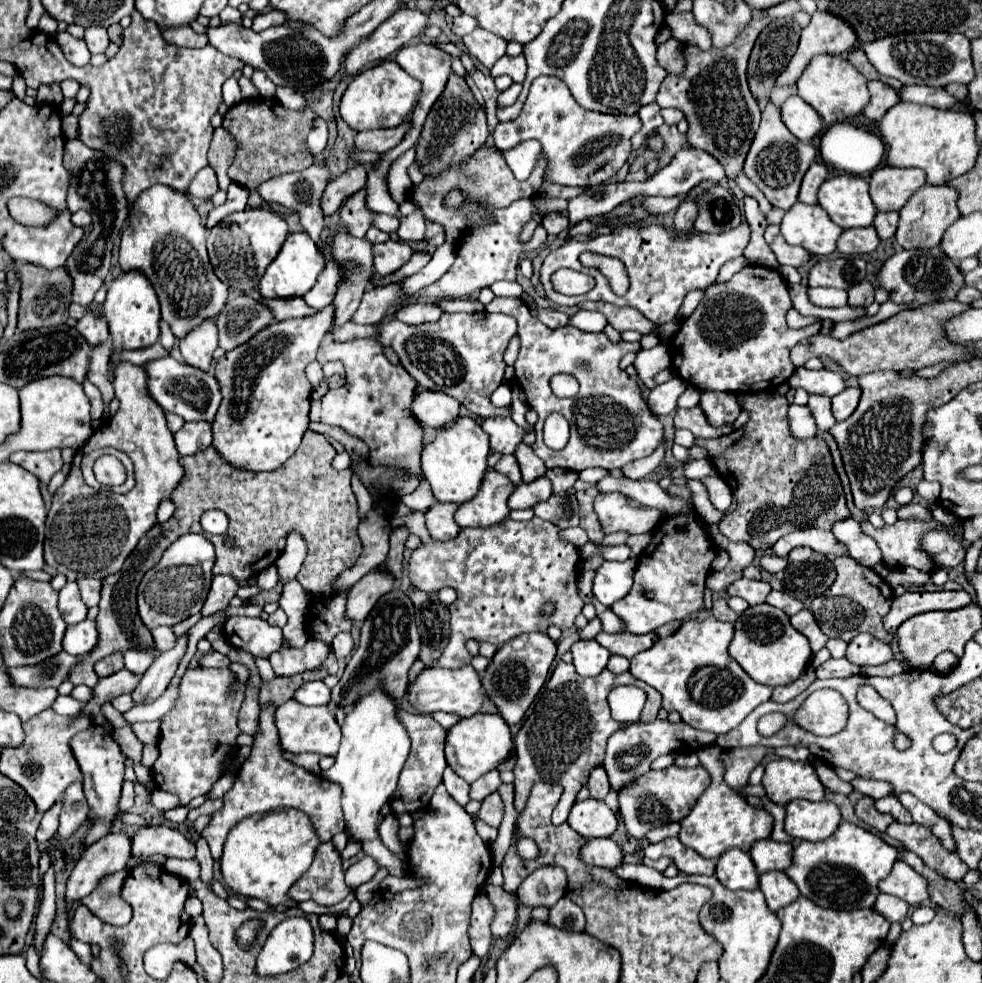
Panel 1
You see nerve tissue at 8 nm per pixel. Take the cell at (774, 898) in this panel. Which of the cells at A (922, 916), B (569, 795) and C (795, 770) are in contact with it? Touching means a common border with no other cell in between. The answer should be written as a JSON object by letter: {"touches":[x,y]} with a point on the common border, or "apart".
{"A":"apart","B":"apart","C":"apart"}

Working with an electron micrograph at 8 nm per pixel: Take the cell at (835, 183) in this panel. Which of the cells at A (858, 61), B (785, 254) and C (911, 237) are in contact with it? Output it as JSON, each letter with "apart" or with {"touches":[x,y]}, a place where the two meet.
{"A":"apart","B":"apart","C":"apart"}

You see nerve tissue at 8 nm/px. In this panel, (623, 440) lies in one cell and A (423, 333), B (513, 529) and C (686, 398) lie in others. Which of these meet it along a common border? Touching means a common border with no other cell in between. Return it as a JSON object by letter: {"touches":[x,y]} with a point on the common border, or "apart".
{"A":{"touches":[505,314]},"B":"apart","C":"apart"}

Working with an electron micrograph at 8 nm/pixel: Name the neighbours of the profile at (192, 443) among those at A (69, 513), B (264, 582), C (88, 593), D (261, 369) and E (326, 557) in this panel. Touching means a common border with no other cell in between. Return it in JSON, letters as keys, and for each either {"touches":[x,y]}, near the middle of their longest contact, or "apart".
{"A":{"touches":[175,445]},"B":"apart","C":"apart","D":{"touches":[211,434]},"E":{"touches":[196,452]}}

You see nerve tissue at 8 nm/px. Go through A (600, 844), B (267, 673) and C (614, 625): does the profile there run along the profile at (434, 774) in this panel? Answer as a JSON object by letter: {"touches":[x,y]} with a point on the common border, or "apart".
{"A":"apart","B":"apart","C":"apart"}

